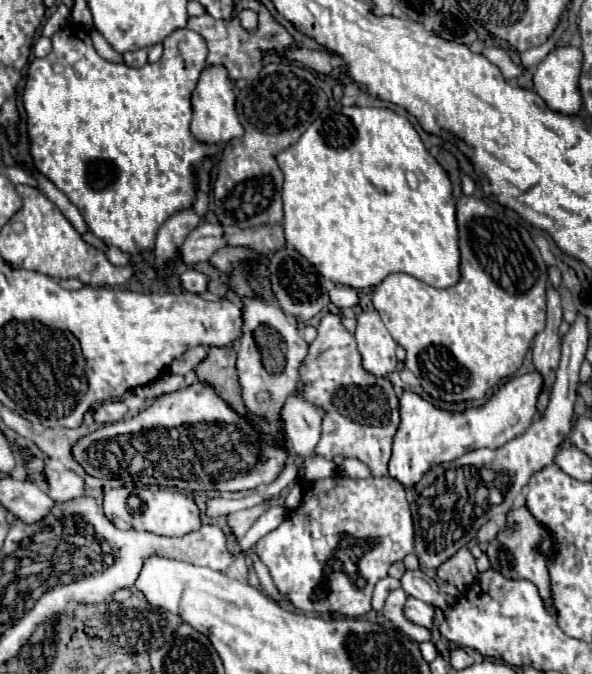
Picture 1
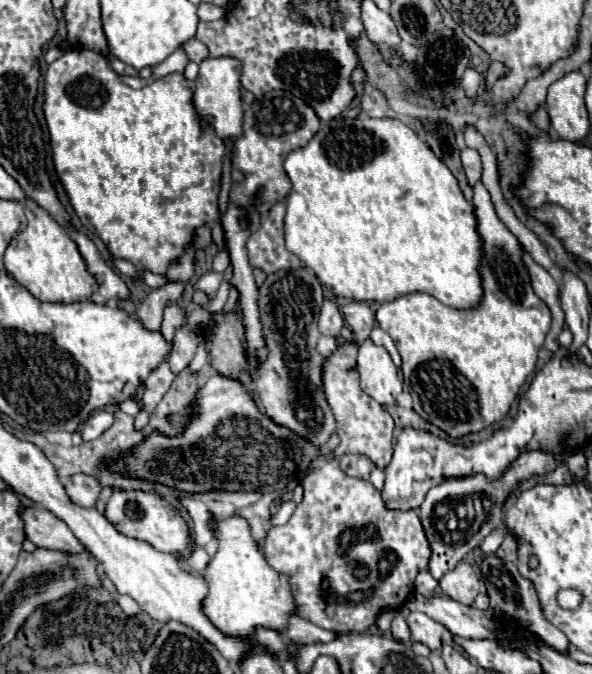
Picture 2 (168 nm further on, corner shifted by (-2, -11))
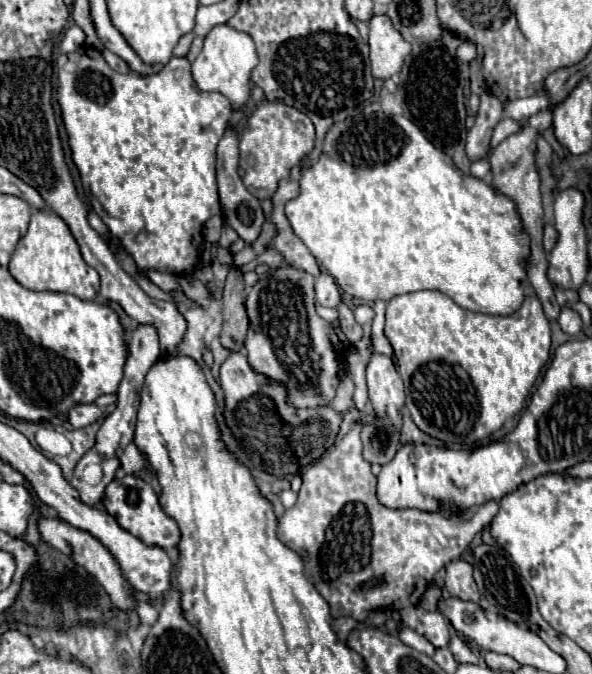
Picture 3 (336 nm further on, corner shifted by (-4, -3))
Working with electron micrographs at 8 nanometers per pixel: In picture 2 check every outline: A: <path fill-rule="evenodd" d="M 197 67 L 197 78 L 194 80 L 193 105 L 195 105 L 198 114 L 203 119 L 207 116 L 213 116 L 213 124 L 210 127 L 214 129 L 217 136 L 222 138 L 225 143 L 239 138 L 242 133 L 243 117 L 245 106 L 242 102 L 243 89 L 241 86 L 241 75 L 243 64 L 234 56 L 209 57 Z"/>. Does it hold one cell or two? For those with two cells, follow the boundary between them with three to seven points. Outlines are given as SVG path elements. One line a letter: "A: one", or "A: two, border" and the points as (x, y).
A: one

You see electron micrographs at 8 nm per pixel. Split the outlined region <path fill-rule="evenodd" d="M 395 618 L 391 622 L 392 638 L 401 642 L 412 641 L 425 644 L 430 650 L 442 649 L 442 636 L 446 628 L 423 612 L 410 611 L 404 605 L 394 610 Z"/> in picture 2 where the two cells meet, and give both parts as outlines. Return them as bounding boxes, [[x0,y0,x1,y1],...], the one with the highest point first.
[[390,605,410,642],[407,611,446,650]]

